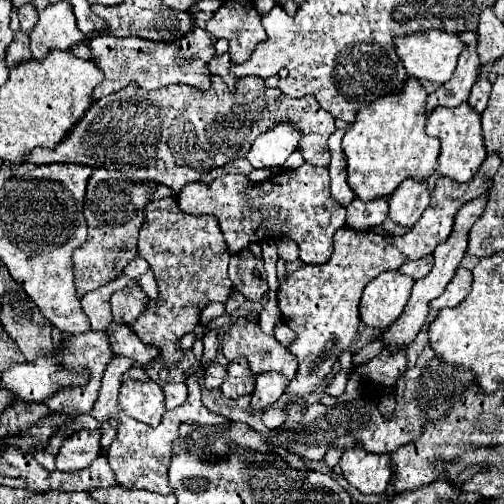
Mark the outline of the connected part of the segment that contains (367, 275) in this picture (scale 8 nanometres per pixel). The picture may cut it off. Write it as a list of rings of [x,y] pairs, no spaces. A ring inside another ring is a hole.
[[[493,152],[485,158],[479,172],[465,184],[459,184],[453,178],[441,176],[435,182],[431,204],[423,210],[417,224],[401,236],[361,232],[349,226],[339,228],[333,236],[333,254],[325,264],[303,264],[299,270],[291,272],[279,284],[277,300],[279,300],[283,320],[297,334],[295,342],[291,342],[287,350],[295,356],[299,364],[295,378],[289,380],[285,388],[285,394],[305,398],[325,384],[333,364],[339,360],[341,352],[349,350],[353,338],[357,336],[357,328],[361,322],[359,300],[369,280],[373,280],[385,270],[397,270],[401,264],[409,260],[417,260],[427,254],[433,254],[433,250],[449,238],[453,230],[455,214],[459,212],[459,208],[487,192],[501,164],[503,164],[501,156]]]

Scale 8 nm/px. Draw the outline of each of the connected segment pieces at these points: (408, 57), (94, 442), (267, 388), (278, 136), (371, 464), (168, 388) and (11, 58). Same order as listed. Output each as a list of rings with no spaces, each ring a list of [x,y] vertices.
[[[423,30],[423,32],[413,32],[405,36],[395,38],[395,50],[397,56],[401,58],[407,74],[419,80],[431,80],[431,82],[447,82],[457,66],[457,56],[463,44],[459,42],[457,34],[449,34],[443,30]]]
[[[79,430],[75,434],[71,434],[55,462],[57,462],[57,470],[65,470],[65,472],[71,472],[71,470],[81,470],[81,468],[87,468],[91,466],[91,462],[99,456],[99,434],[97,432],[91,432],[91,430]]]
[[[275,372],[259,374],[255,378],[255,390],[251,392],[249,408],[253,412],[269,408],[273,402],[277,402],[281,398],[285,384],[287,384],[287,380],[281,374],[275,374]]]
[[[279,122],[275,128],[263,132],[247,152],[247,160],[253,168],[277,168],[299,148],[303,134],[293,128],[291,122]]]
[[[363,446],[345,450],[339,466],[345,480],[363,494],[383,494],[391,478],[389,454],[371,454]]]
[[[167,382],[167,384],[163,384],[163,392],[165,392],[167,410],[173,410],[175,406],[179,406],[187,398],[187,386],[185,384]]]
[[[19,30],[15,32],[9,48],[7,48],[7,64],[9,66],[15,66],[19,64],[21,60],[29,60],[31,58],[31,50],[29,50],[29,36]]]

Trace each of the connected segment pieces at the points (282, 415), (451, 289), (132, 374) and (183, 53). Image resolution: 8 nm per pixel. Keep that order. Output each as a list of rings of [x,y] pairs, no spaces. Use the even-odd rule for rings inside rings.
[[[269,408],[265,414],[263,414],[263,424],[267,428],[283,428],[287,424],[287,412],[283,408]]]
[[[457,268],[455,272],[455,278],[447,284],[445,292],[431,300],[429,308],[435,308],[435,310],[441,310],[441,308],[453,308],[457,304],[461,304],[465,300],[465,296],[469,294],[469,288],[471,288],[471,282],[473,282],[473,276],[467,268]]]
[[[131,366],[123,376],[121,376],[121,382],[127,382],[127,380],[137,380],[137,382],[147,382],[149,376],[145,372],[145,368],[141,366]]]
[[[195,20],[191,32],[187,32],[181,40],[175,42],[151,42],[145,38],[117,38],[117,36],[97,36],[89,40],[89,52],[91,62],[105,74],[105,80],[93,88],[91,100],[105,98],[121,88],[125,88],[129,82],[139,84],[145,90],[157,90],[169,84],[191,84],[195,88],[207,88],[209,86],[209,70],[207,62],[215,54],[213,38],[201,30]]]

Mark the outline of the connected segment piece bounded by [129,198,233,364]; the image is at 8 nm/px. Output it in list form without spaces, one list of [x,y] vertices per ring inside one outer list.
[[[175,198],[153,200],[145,208],[145,224],[139,234],[139,256],[145,258],[159,286],[159,302],[149,302],[149,308],[131,322],[131,330],[145,342],[161,348],[161,362],[177,364],[183,354],[177,340],[193,332],[201,308],[209,302],[225,302],[231,292],[227,274],[229,248],[215,216],[191,216],[179,210]]]

